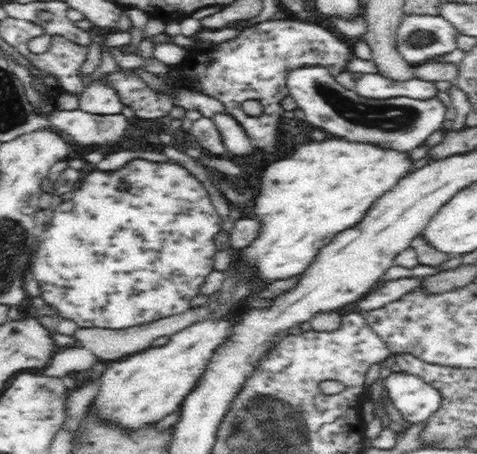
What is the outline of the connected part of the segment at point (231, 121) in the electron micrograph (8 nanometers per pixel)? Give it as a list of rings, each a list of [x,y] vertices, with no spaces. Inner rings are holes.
[[[224,110],[216,111],[210,115],[210,118],[220,130],[224,146],[232,154],[242,156],[242,154],[250,154],[254,150],[255,143],[231,114],[226,113]]]

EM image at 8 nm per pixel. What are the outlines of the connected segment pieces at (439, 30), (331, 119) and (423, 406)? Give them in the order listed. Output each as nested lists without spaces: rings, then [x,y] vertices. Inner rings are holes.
[[[404,14],[397,31],[397,49],[407,64],[413,68],[425,66],[458,49],[456,36],[459,33],[442,15]]]
[[[304,65],[286,72],[286,87],[298,108],[310,124],[334,137],[350,142],[370,142],[376,146],[408,152],[426,142],[430,134],[441,130],[446,120],[446,106],[438,97],[417,100],[414,98],[388,98],[366,100],[352,90],[342,88],[328,69]],[[366,108],[368,110],[362,110]]]
[[[393,372],[382,381],[396,410],[411,424],[426,422],[441,407],[441,392],[420,377]]]

